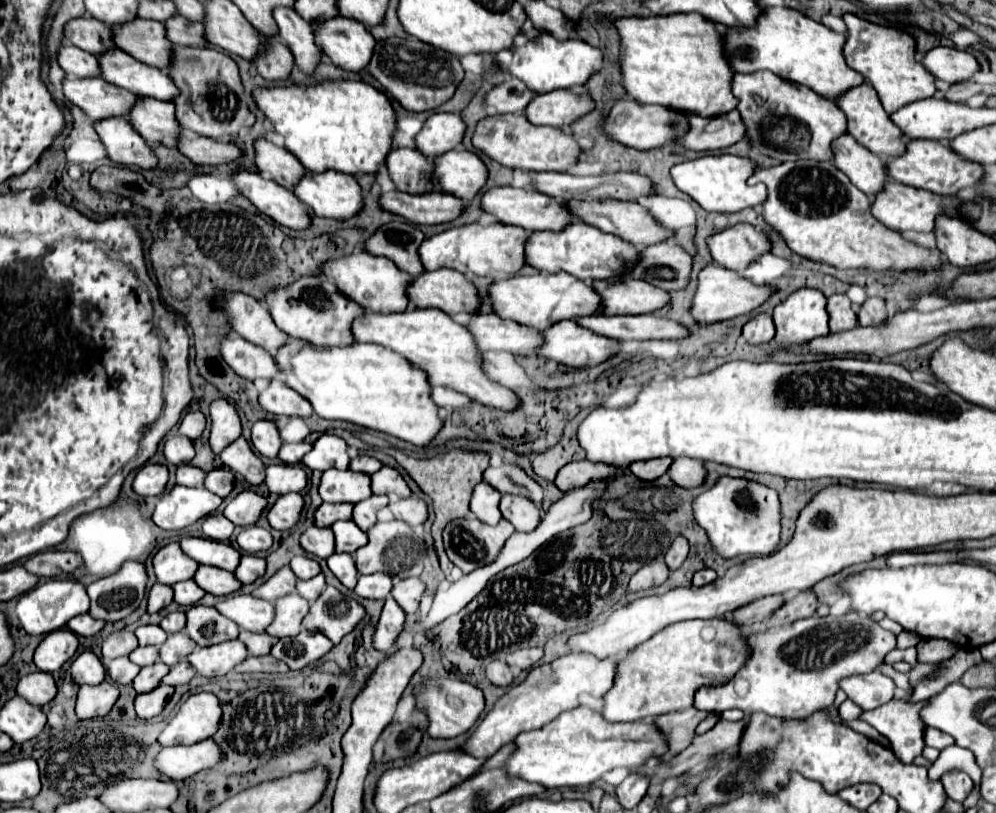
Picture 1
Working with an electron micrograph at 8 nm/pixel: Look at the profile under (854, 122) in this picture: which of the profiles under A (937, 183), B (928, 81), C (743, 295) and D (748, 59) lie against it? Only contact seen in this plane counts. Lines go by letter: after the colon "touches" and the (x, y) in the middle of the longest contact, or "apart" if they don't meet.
A: touches (900, 154)
B: touches (877, 96)
C: apart
D: touches (849, 89)

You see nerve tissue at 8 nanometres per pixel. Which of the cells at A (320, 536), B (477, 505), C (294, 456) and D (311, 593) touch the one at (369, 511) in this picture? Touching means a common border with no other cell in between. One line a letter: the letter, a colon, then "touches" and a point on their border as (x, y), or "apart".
A: apart
B: apart
C: apart
D: apart

